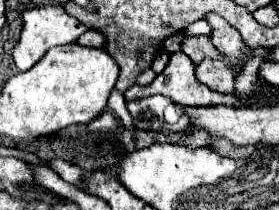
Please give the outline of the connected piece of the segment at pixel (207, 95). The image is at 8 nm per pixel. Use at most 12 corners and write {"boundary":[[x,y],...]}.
{"boundary":[[182,51],[168,67],[124,97],[134,101],[162,93],[178,105],[248,106],[234,95],[208,91],[196,65]]}

